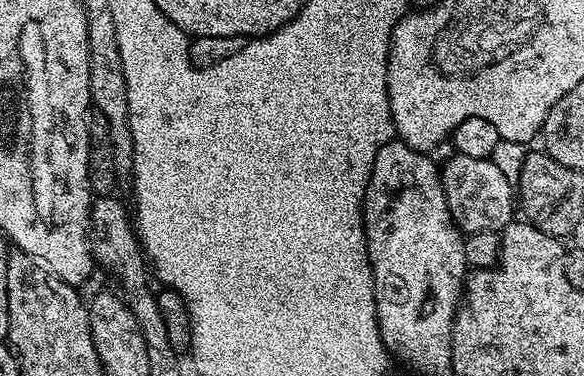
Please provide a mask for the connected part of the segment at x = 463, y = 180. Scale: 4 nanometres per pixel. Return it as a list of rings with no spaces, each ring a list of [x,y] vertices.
[[[452,153],[447,163],[442,163],[439,179],[445,192],[445,204],[451,219],[464,235],[477,232],[501,232],[510,226],[517,210],[517,194],[513,182],[491,158],[474,159]]]

